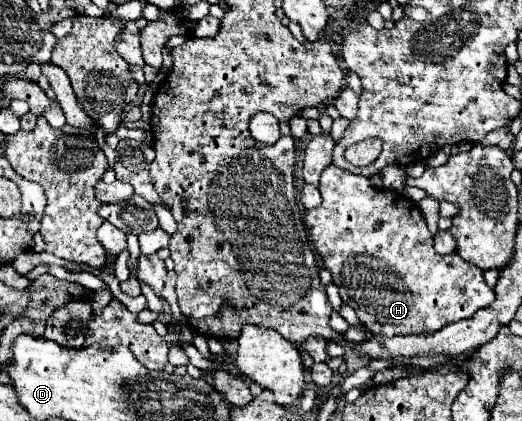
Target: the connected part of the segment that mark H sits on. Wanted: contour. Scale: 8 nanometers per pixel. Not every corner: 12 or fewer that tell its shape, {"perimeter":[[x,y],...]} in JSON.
{"perimeter":[[335,165],[305,227],[373,335],[435,333],[495,293],[435,253],[405,193]]}

